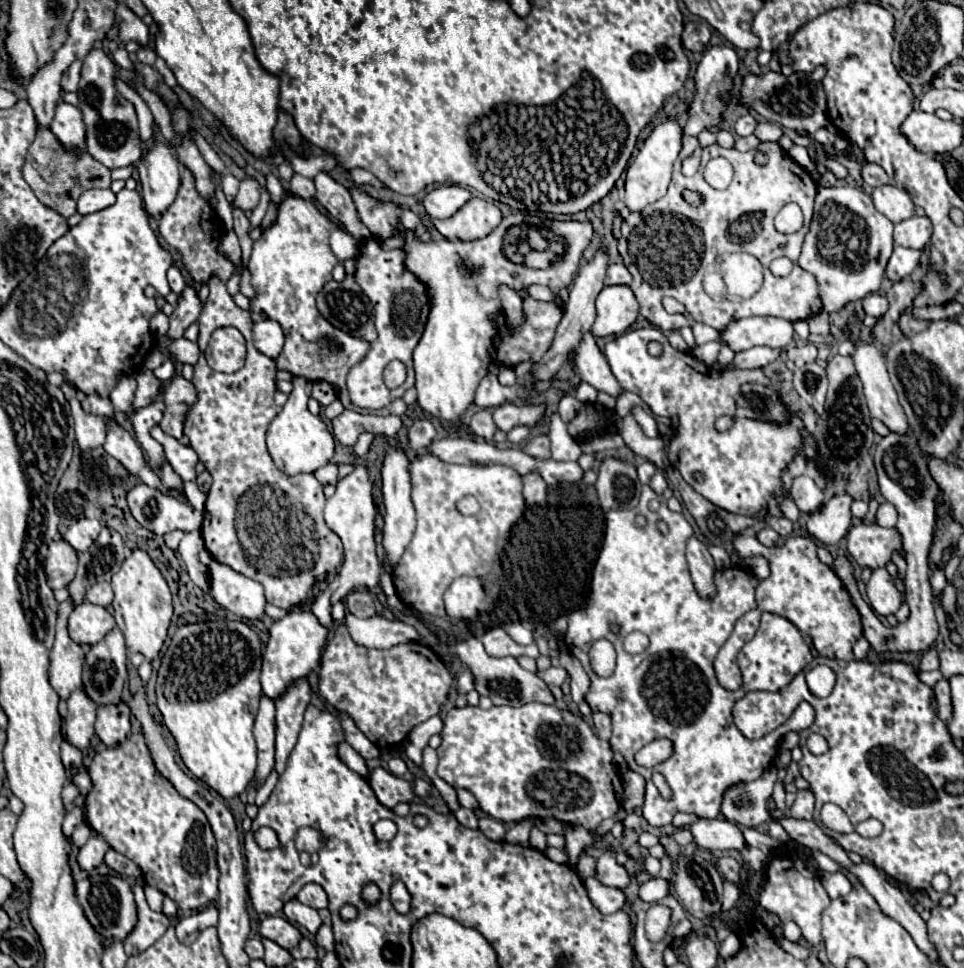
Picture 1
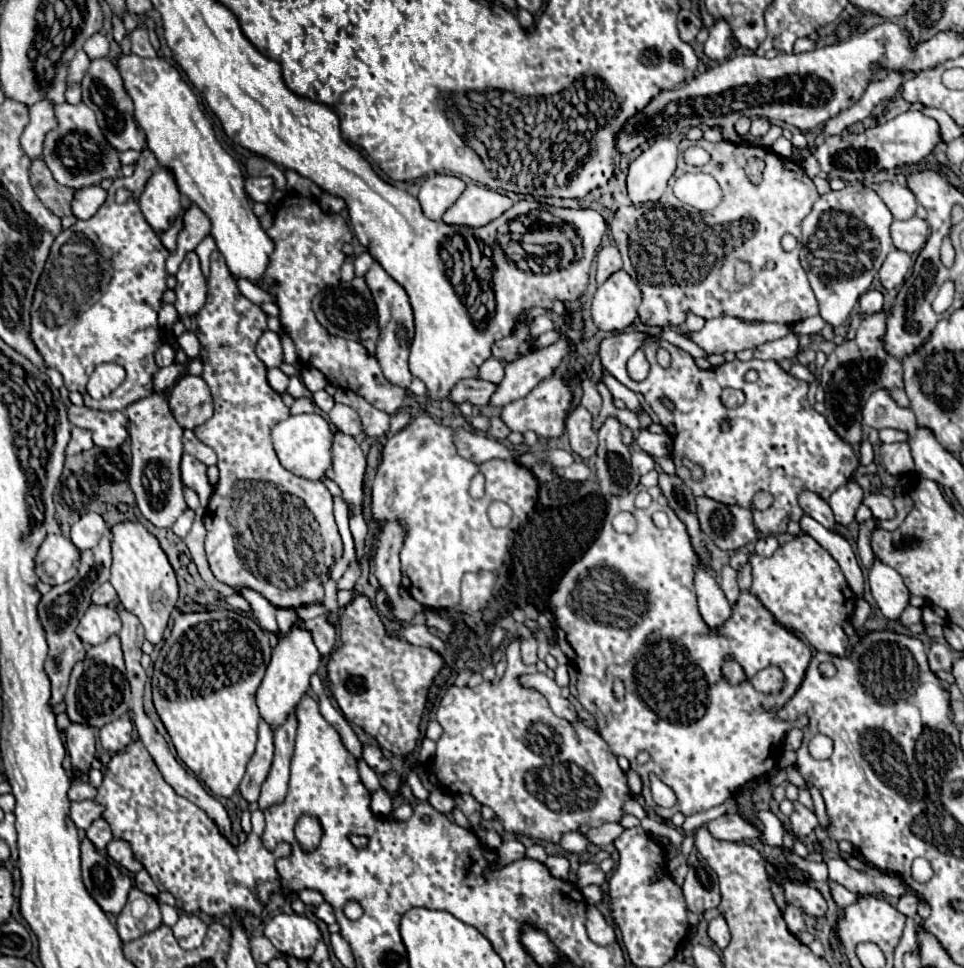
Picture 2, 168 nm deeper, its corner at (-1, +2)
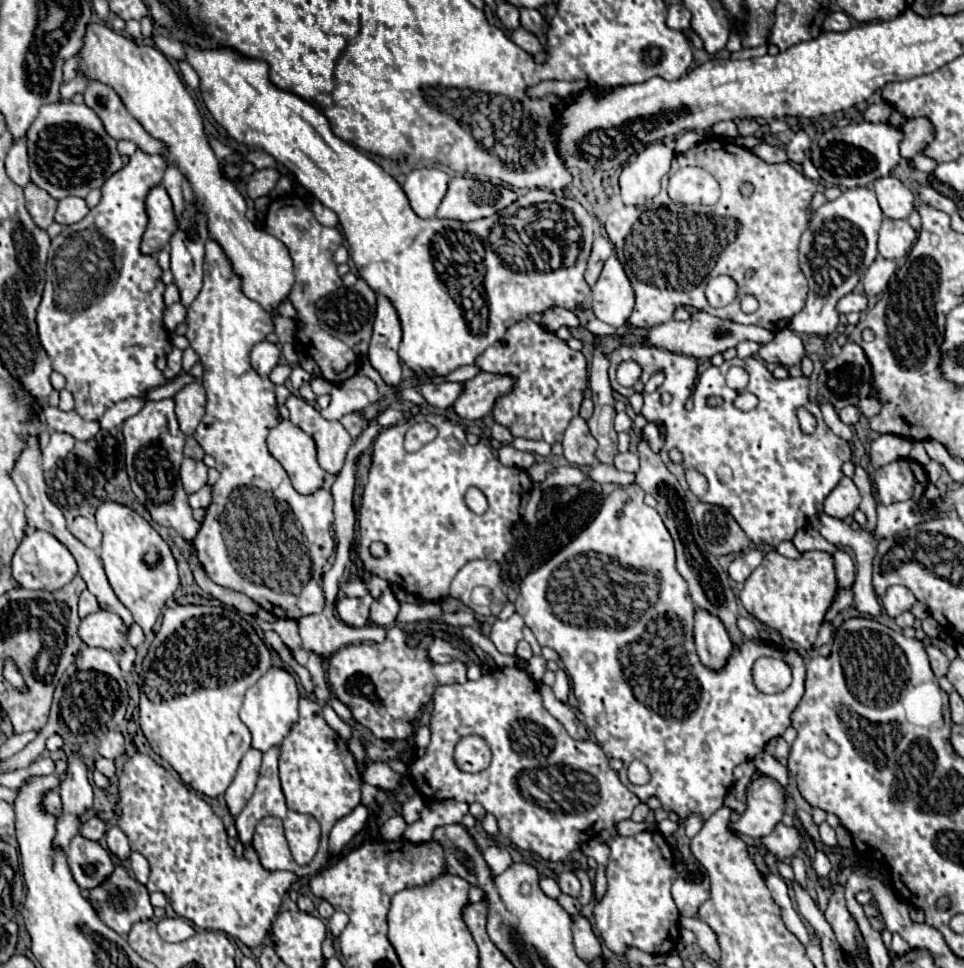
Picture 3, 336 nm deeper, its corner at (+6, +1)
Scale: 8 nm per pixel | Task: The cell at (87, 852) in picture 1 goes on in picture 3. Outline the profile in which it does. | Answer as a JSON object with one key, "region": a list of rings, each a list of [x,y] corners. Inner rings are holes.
{"region":[[[90,816],[84,824],[82,824],[82,830],[80,834],[88,840],[100,840],[104,834],[106,834],[106,824],[98,818],[98,816]]]}

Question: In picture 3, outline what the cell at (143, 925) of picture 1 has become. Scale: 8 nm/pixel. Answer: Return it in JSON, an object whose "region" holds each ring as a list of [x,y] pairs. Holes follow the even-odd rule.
{"region":[[[120,864],[114,868],[110,878],[106,878],[100,886],[90,890],[88,900],[96,908],[98,916],[102,918],[102,922],[106,926],[110,926],[114,932],[122,934],[122,936],[126,936],[130,932],[132,924],[136,924],[140,920],[150,920],[152,918],[152,904],[150,904],[146,886],[142,886],[136,878],[132,878],[128,874],[128,870],[124,866],[120,866]]]}

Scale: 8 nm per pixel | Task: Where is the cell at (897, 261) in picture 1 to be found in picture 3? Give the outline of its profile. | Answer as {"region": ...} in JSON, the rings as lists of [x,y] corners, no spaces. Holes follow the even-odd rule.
{"region":[[[878,256],[878,258],[872,262],[870,270],[866,270],[864,280],[862,280],[866,296],[874,296],[874,294],[884,292],[886,286],[888,286],[888,280],[892,278],[894,272],[896,272],[896,264],[894,264],[892,260],[886,260],[886,258]]]}

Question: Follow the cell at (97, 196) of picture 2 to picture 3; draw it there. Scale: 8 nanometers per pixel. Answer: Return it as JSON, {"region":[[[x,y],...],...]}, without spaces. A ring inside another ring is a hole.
{"region":[[[68,196],[68,198],[58,200],[54,222],[62,224],[62,226],[68,226],[68,224],[74,224],[74,222],[80,222],[86,214],[88,214],[88,206],[86,206],[84,198]]]}

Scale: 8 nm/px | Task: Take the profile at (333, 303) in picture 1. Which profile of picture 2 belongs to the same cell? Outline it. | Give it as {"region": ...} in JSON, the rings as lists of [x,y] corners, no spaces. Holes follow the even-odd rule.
{"region":[[[355,277],[353,281],[341,281],[337,285],[325,287],[313,299],[313,313],[315,313],[317,321],[331,335],[359,341],[359,343],[363,343],[369,349],[369,353],[375,353],[375,343],[377,343],[377,337],[379,337],[377,309],[375,309],[371,291],[369,291],[369,287],[367,287],[367,283],[365,283],[363,277]]]}

